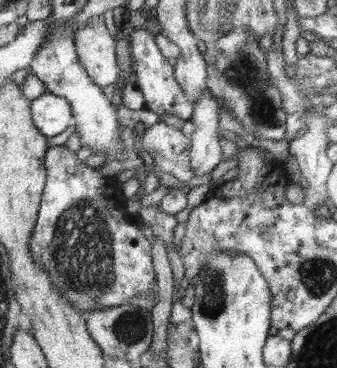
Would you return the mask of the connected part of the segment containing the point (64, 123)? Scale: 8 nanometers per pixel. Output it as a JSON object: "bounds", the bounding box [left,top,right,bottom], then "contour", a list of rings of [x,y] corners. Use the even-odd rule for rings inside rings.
{"bounds":[31,92,72,138],"contour":[[[44,92],[31,100],[31,118],[35,126],[48,138],[60,135],[72,121],[70,102],[63,96]]]}

